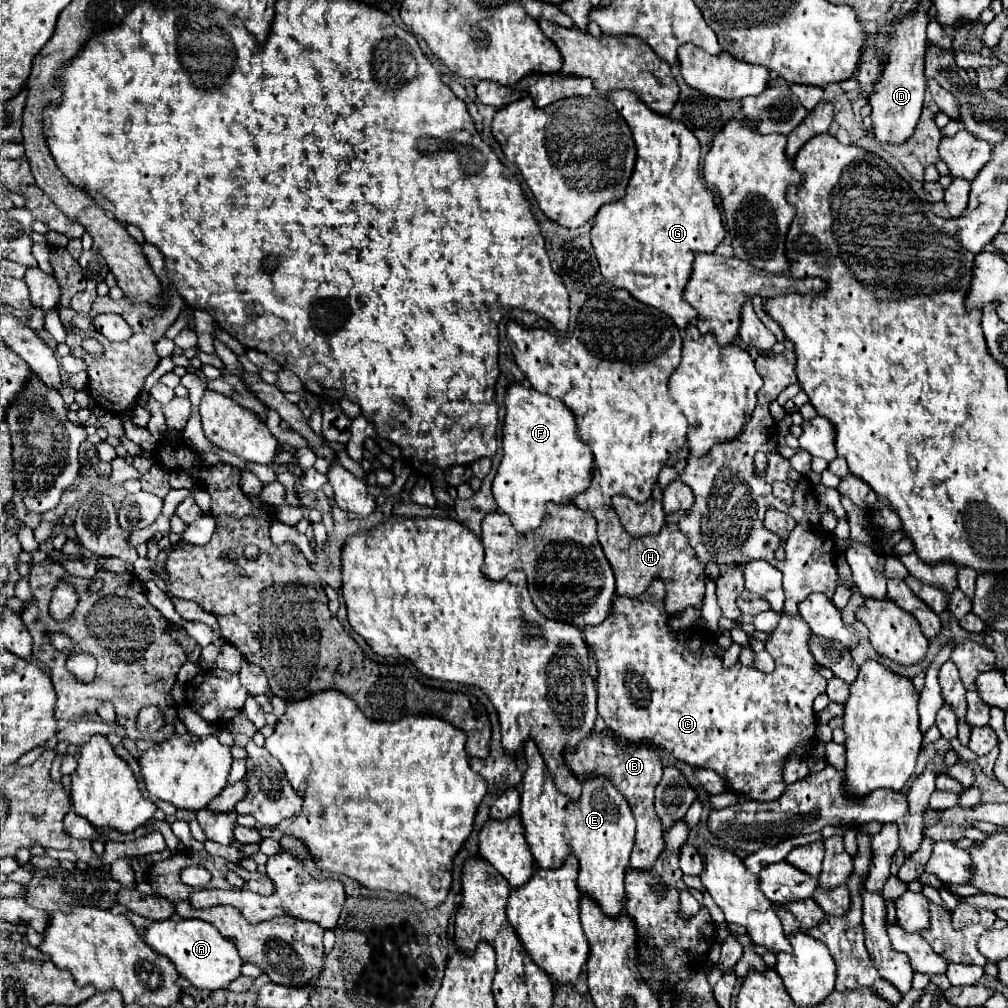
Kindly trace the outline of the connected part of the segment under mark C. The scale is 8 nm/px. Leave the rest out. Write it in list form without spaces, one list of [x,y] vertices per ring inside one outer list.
[[[654,578],[642,596],[616,596],[610,616],[598,626],[584,628],[586,642],[598,664],[598,714],[614,734],[630,742],[656,744],[696,768],[712,768],[724,774],[734,792],[764,802],[778,798],[786,788],[782,780],[786,756],[800,744],[814,744],[816,716],[812,702],[826,690],[826,678],[814,672],[816,660],[808,652],[808,638],[812,634],[808,624],[800,618],[782,614],[776,634],[766,642],[766,650],[774,658],[776,668],[764,674],[740,662],[724,668],[724,648],[720,648],[710,630],[698,628],[684,640],[668,626],[668,618],[664,608],[664,582]]]

